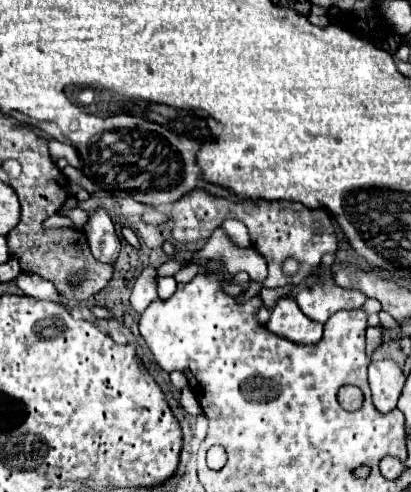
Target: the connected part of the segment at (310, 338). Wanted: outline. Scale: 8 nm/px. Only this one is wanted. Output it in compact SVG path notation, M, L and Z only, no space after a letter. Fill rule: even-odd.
M290 298L280 300L272 308L270 320L264 324L272 334L288 338L294 344L314 344L322 338L322 324L304 318L298 304Z

